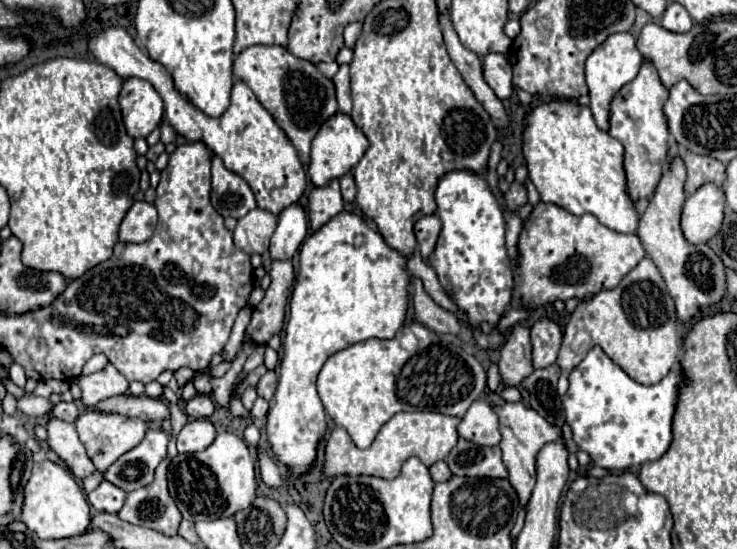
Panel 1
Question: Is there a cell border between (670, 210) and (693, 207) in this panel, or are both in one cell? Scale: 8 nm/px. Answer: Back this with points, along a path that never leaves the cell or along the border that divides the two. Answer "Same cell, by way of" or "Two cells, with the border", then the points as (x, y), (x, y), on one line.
Two cells, with the border (687, 195), (680, 220), (682, 234), (686, 242), (694, 246), (710, 244)

